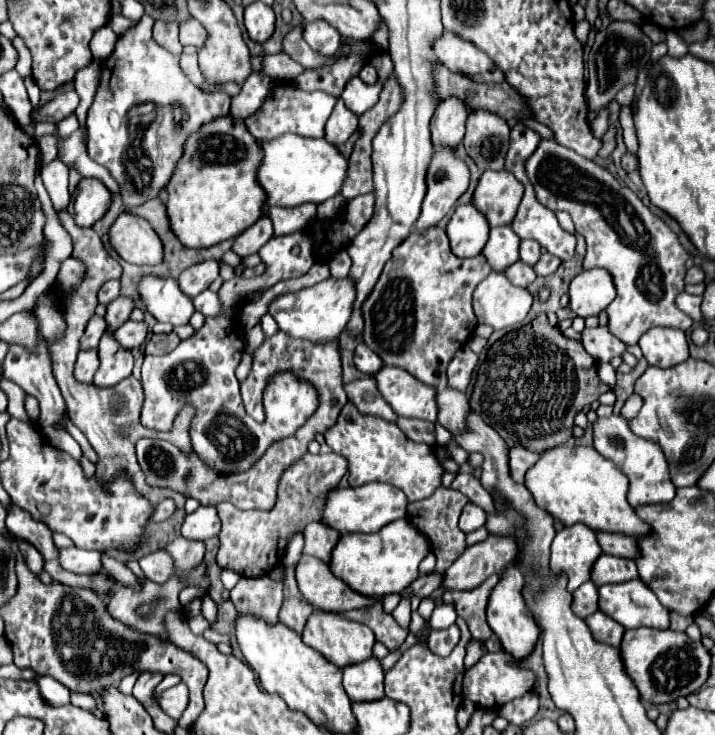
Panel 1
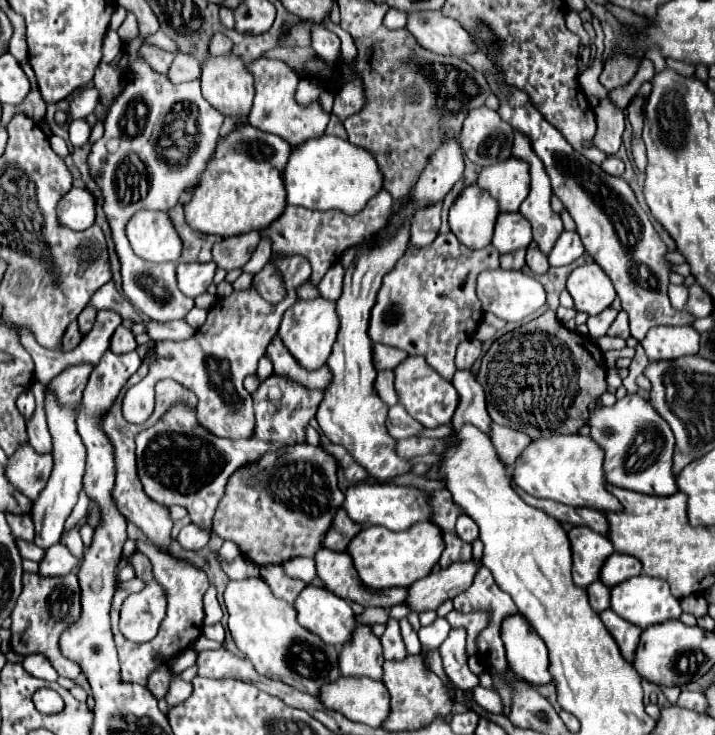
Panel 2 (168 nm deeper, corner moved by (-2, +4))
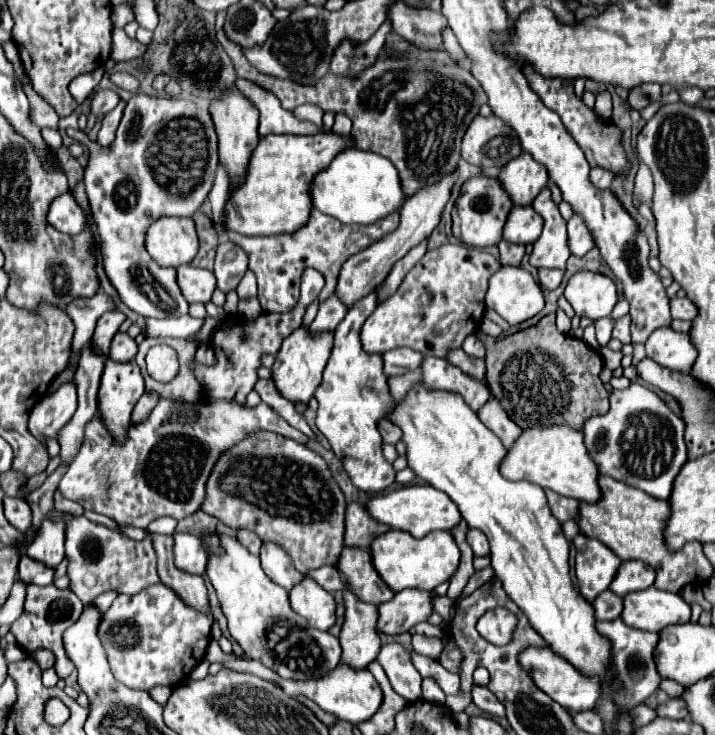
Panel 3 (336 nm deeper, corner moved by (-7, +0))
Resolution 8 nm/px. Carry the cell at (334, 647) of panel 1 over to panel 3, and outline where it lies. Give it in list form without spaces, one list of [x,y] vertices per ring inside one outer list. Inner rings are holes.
[[[304,577],[304,581],[290,591],[290,605],[314,629],[330,631],[336,623],[336,601],[314,579]]]

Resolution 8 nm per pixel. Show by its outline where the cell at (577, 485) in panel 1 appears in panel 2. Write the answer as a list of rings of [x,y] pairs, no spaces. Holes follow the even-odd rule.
[[[551,435],[533,439],[513,465],[513,483],[533,497],[553,499],[571,507],[619,511],[619,501],[605,489],[603,449],[585,435]]]

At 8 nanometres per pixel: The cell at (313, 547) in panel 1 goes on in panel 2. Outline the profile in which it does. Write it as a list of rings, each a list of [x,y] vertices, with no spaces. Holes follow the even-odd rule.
[[[343,507],[339,509],[339,513],[335,515],[335,521],[331,525],[331,529],[327,531],[327,537],[325,537],[325,547],[327,549],[335,549],[335,551],[345,551],[349,541],[361,531],[361,525],[351,521],[347,517],[347,513],[343,511]]]

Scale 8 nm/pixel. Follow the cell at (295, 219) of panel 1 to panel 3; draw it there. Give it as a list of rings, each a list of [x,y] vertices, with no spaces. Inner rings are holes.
[[[246,271],[246,275],[242,277],[240,285],[236,287],[236,291],[238,291],[238,295],[240,295],[242,299],[256,295],[256,277],[254,277],[252,271]]]

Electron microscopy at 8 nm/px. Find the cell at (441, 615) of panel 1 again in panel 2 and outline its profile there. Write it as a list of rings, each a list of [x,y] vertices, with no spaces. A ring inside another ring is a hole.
[[[435,619],[433,625],[419,629],[419,641],[421,641],[421,655],[439,649],[439,645],[445,641],[447,633],[451,631],[449,623],[445,619]]]

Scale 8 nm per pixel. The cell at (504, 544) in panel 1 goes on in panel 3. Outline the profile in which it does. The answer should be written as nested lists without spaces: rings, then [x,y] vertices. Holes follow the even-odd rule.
[[[404,589],[396,593],[392,601],[378,607],[378,631],[384,631],[388,635],[410,631],[416,623],[422,623],[432,615],[434,597],[434,591],[422,589]]]

